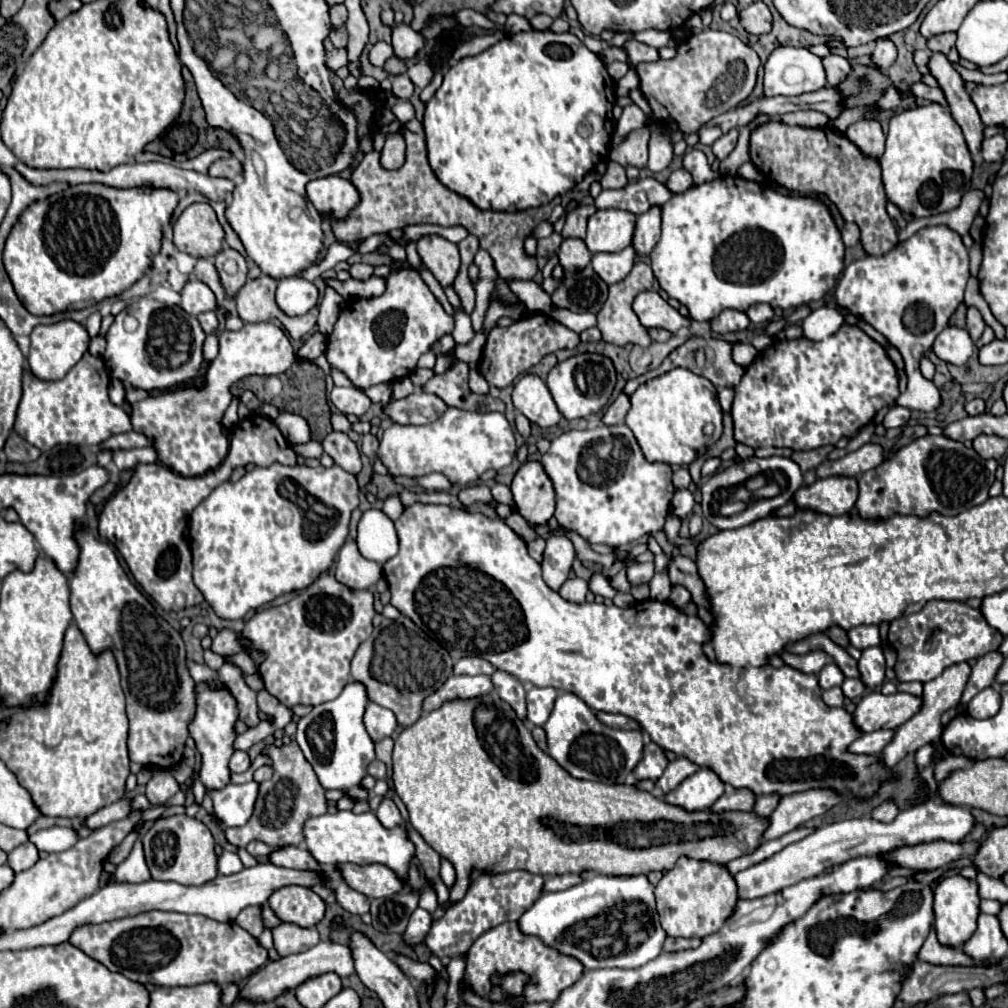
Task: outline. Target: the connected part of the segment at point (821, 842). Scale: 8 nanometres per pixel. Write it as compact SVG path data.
M928 801L924 805L916 805L912 809L900 811L892 823L880 823L870 817L830 823L816 829L812 835L804 837L802 841L784 847L780 853L772 855L764 863L736 873L734 877L738 883L738 893L740 893L740 899L756 899L770 893L778 893L784 887L790 887L808 877L816 877L826 869L842 865L856 857L884 855L904 845L920 845L920 843L932 843L932 841L956 843L956 841L962 841L974 829L974 825L976 825L976 817L970 813L970 809L944 805L938 801Z

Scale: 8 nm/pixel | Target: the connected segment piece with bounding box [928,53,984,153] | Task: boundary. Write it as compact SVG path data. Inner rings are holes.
M942 53L930 55L928 69L930 69L932 77L938 81L940 89L942 89L946 101L948 101L950 113L952 113L954 121L960 125L970 151L978 153L982 139L984 139L984 135L982 135L984 125L980 121L976 107L970 101L970 95L964 89L964 81L962 81L960 73L952 67L948 57L942 55Z

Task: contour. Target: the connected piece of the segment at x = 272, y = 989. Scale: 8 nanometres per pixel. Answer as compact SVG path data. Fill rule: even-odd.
M320 941L316 947L312 947L304 953L288 955L288 957L282 957L280 961L266 963L262 969L258 969L246 981L246 985L240 989L240 995L248 997L252 1001L270 1001L270 999L278 997L284 991L294 991L296 985L304 983L308 977L328 973L328 971L334 971L340 977L348 977L348 975L354 973L354 961L352 961L352 955L348 953L346 945L340 945L340 943L334 943L334 941Z

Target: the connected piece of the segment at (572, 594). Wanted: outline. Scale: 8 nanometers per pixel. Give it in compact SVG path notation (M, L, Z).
M568 579L560 591L558 591L566 601L572 601L572 603L584 603L586 601L586 593L588 593L588 583L584 579Z

